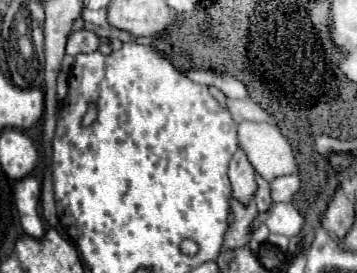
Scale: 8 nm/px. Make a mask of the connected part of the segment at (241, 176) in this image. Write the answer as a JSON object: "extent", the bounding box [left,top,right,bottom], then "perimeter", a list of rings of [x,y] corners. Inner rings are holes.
{"extent":[228,150,258,206],"perimeter":[[[236,150],[236,154],[232,156],[228,178],[230,178],[230,184],[232,184],[232,198],[238,200],[240,204],[248,206],[248,202],[256,194],[258,184],[256,184],[256,172],[248,164],[248,158],[244,156],[244,152]]]}

